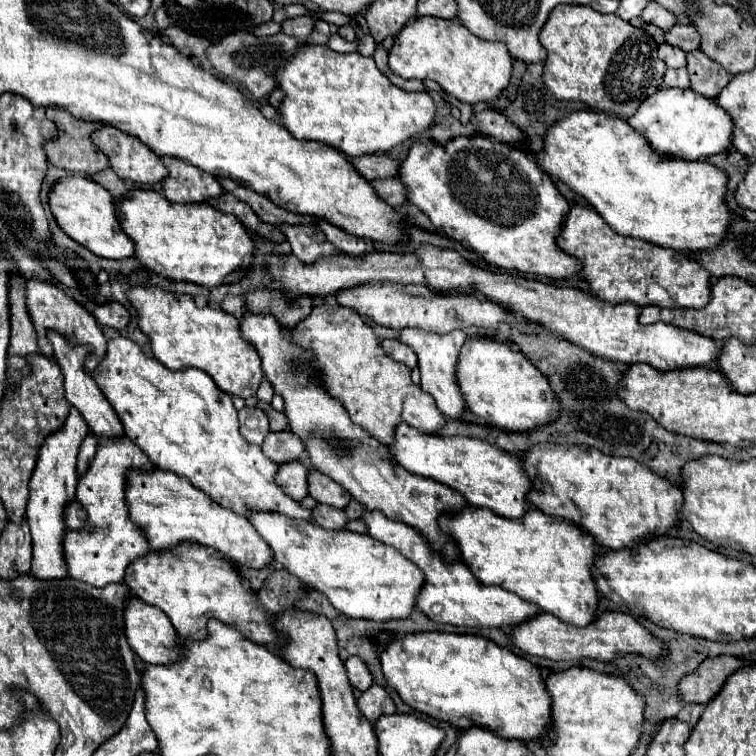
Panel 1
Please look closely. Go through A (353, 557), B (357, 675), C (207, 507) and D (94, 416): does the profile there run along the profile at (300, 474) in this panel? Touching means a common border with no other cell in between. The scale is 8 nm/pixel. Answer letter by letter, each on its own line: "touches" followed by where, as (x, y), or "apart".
A: apart
B: apart
C: apart
D: touches (282, 487)

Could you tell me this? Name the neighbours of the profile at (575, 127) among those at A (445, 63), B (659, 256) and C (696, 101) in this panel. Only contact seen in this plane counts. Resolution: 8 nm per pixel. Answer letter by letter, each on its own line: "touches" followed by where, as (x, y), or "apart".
A: apart
B: touches (635, 237)
C: touches (657, 151)

